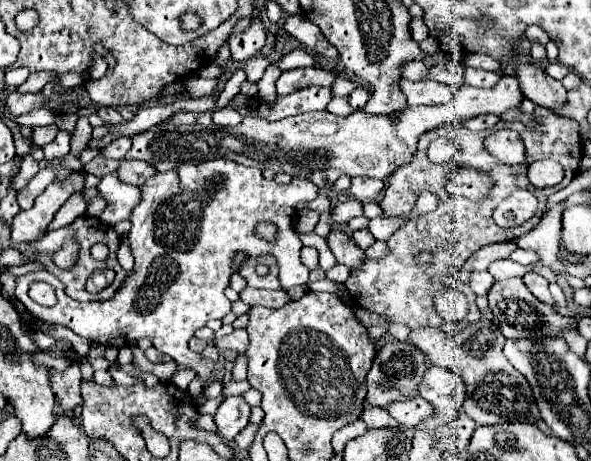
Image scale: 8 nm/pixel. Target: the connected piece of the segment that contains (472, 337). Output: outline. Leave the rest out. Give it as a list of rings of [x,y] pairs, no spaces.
[[[478,320],[462,330],[460,336],[448,336],[438,328],[418,328],[408,336],[430,364],[454,370],[462,376],[466,384],[466,402],[464,410],[476,424],[500,424],[500,422],[528,422],[536,424],[540,412],[532,396],[532,388],[524,376],[512,368],[512,364],[502,354],[504,336],[494,322]]]

